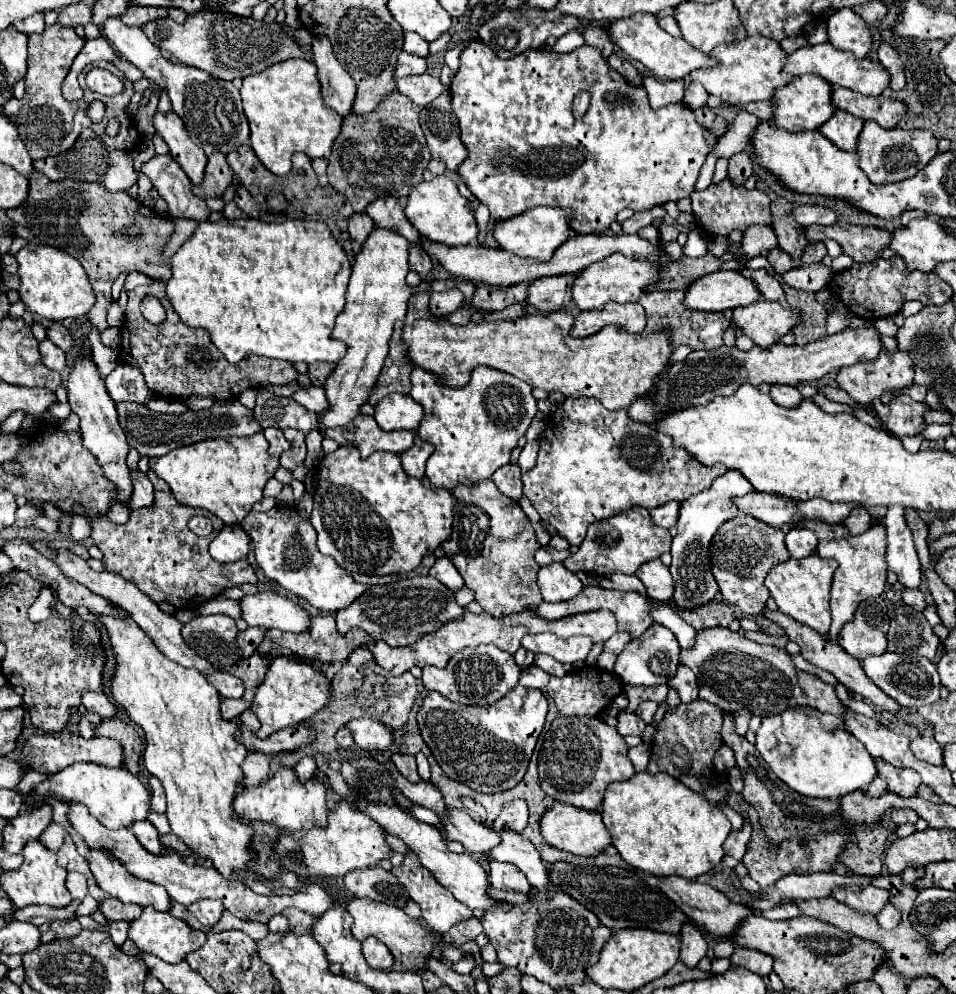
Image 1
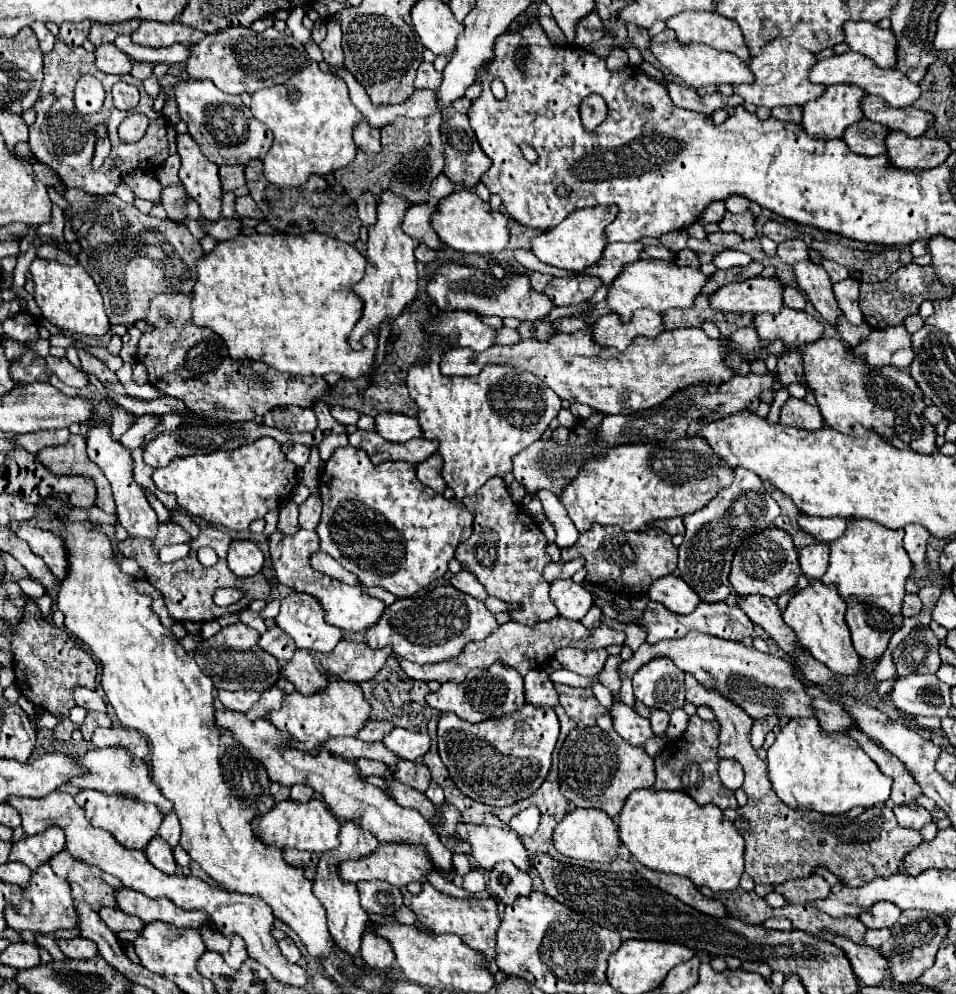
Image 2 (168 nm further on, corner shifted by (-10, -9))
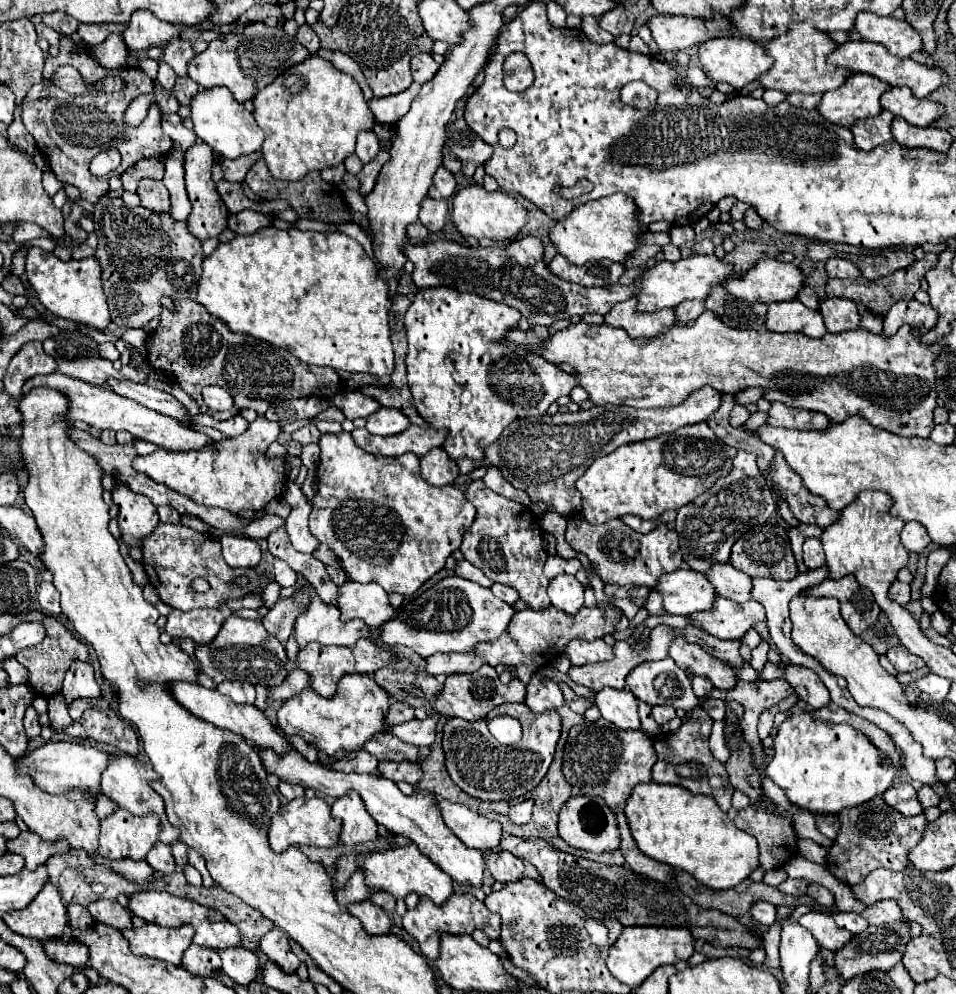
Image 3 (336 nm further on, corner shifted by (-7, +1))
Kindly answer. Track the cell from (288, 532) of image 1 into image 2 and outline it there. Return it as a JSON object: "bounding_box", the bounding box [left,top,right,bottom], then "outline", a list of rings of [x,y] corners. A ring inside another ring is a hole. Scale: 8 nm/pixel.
{"bounding_box":[268,529,386,631],"outline":[[[276,529],[272,535],[268,535],[268,549],[270,549],[270,561],[276,571],[278,581],[290,589],[296,589],[300,593],[308,593],[314,599],[318,599],[318,603],[324,609],[326,623],[330,623],[338,629],[346,629],[346,631],[364,631],[380,619],[380,615],[386,607],[384,601],[370,597],[360,587],[350,587],[338,579],[332,579],[332,577],[316,571],[310,565],[312,553],[316,553],[320,549],[320,539],[318,539],[316,531],[298,529],[294,535],[286,535],[280,529]]]}

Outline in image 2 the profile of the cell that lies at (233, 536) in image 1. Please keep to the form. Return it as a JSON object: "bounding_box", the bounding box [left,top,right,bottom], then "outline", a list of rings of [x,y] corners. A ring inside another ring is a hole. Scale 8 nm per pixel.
{"bounding_box":[228,539,264,577],"outline":[[[234,539],[228,549],[228,567],[236,577],[252,577],[262,569],[264,555],[254,541]]]}

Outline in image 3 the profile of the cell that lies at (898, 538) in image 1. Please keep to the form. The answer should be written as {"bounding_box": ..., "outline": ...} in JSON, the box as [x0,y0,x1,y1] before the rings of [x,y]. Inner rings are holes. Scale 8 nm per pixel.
{"bounding_box":[901,521,931,555],"outline":[[[909,521],[909,523],[905,523],[905,527],[901,531],[901,543],[907,551],[919,555],[931,543],[931,537],[929,537],[929,533],[923,525],[919,525],[915,521]]]}

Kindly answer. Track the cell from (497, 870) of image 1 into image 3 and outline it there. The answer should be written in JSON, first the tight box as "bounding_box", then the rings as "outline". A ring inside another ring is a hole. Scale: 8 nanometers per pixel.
{"bounding_box":[485,851,523,883],"outline":[[[507,851],[487,855],[485,863],[487,863],[487,869],[491,871],[493,879],[499,883],[519,881],[523,877],[523,861]]]}

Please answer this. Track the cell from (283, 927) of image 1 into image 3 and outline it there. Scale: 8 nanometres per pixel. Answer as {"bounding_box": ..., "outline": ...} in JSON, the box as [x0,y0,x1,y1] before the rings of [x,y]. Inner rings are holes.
{"bounding_box":[259,929,301,973],"outline":[[[271,929],[269,933],[265,933],[259,941],[259,949],[285,973],[295,973],[301,963],[299,957],[289,949],[289,939],[283,929]]]}

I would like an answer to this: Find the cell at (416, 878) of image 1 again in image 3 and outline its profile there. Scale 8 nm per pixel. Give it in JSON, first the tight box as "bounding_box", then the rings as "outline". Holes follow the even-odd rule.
{"bounding_box":[403,893,501,961],"outline":[[[453,893],[443,905],[435,905],[429,901],[429,897],[421,897],[417,907],[413,911],[407,911],[403,915],[403,927],[409,935],[413,935],[421,947],[421,953],[437,961],[439,959],[439,939],[443,933],[447,935],[465,935],[473,933],[475,929],[481,929],[489,935],[489,939],[499,939],[501,933],[501,917],[497,913],[491,913],[483,901],[477,901],[469,893]]]}

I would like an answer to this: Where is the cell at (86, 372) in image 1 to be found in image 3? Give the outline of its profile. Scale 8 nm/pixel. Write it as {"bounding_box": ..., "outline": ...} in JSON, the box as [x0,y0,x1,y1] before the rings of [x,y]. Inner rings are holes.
{"bounding_box":[113,483,159,547],"outline":[[[117,483],[113,503],[119,507],[121,541],[127,547],[141,547],[141,541],[159,525],[157,509],[147,497],[133,493],[129,487]]]}

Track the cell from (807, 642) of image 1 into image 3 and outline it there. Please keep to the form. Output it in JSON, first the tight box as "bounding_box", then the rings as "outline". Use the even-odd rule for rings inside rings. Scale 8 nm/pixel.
{"bounding_box":[707,563,751,603],"outline":[[[731,563],[711,565],[711,573],[707,573],[707,579],[721,597],[737,603],[745,603],[751,599],[751,577],[737,571]]]}

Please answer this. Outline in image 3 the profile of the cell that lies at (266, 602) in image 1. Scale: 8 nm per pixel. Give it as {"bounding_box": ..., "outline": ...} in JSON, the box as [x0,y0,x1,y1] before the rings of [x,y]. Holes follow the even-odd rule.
{"bounding_box":[293,575,377,647],"outline":[[[297,575],[297,581],[299,581],[297,591],[305,587],[311,591],[309,609],[295,619],[293,635],[299,647],[305,647],[311,641],[317,641],[321,645],[347,645],[347,647],[355,645],[359,639],[369,639],[373,643],[377,641],[363,621],[353,619],[343,623],[339,617],[339,609],[323,603],[303,575]]]}

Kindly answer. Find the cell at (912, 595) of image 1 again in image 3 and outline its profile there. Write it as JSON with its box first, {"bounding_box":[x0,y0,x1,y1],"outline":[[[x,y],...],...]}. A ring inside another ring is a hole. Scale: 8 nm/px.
{"bounding_box":[889,581,909,605],"outline":[[[893,581],[891,589],[889,589],[889,597],[891,597],[891,601],[895,601],[899,605],[907,605],[909,603],[909,585],[901,583],[901,581]]]}

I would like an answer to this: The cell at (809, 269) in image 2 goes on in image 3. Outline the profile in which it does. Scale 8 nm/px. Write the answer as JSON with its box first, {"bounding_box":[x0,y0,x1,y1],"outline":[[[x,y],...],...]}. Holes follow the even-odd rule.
{"bounding_box":[821,297,861,333],"outline":[[[827,297],[821,303],[821,315],[825,319],[829,333],[843,333],[843,331],[859,329],[859,321],[861,321],[859,307],[847,299]]]}

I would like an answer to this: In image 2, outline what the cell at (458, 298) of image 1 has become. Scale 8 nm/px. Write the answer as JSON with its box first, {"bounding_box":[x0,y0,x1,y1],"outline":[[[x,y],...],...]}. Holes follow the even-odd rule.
{"bounding_box":[495,326,521,345],"outline":[[[503,326],[500,330],[497,330],[495,343],[498,345],[512,345],[520,339],[521,337],[516,329]]]}

